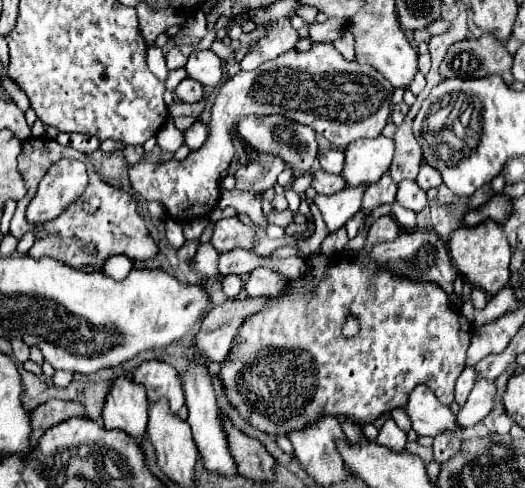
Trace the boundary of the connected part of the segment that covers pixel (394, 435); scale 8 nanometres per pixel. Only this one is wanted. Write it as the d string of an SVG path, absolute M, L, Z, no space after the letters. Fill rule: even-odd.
M388 419L388 421L382 425L376 441L378 441L380 445L386 445L386 447L392 449L392 451L402 453L404 447L406 447L406 433L394 423L394 419Z

